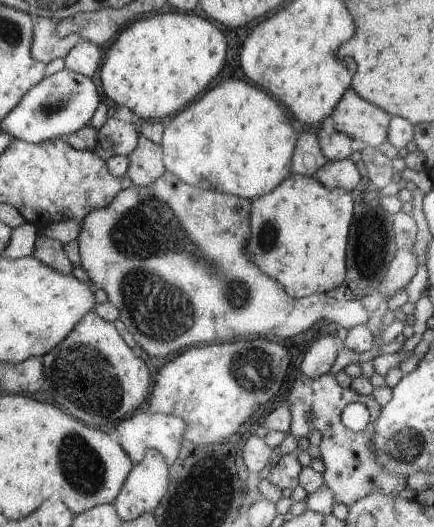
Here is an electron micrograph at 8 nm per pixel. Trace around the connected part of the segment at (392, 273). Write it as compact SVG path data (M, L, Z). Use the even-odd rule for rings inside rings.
M413 246L396 251L395 257L378 287L379 293L387 298L385 302L391 295L395 295L399 289L405 288L410 283L413 275L417 273L417 266Z

